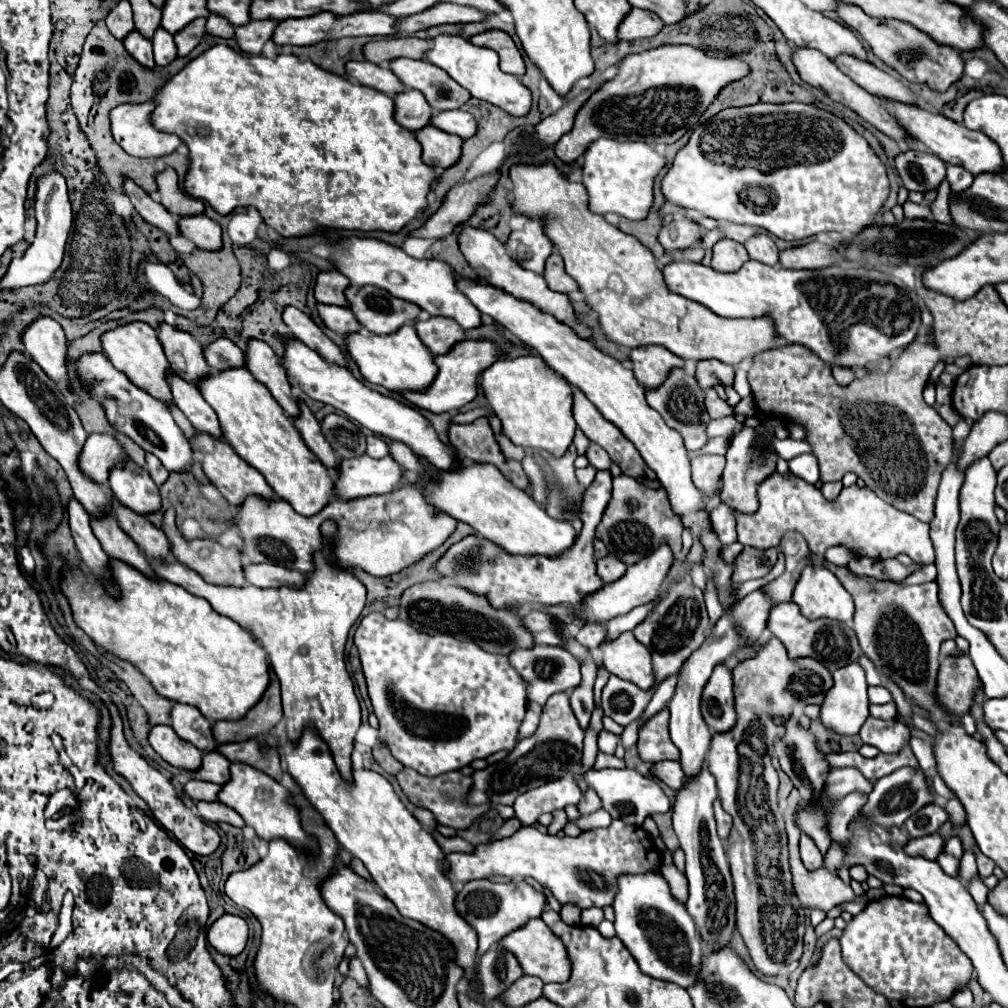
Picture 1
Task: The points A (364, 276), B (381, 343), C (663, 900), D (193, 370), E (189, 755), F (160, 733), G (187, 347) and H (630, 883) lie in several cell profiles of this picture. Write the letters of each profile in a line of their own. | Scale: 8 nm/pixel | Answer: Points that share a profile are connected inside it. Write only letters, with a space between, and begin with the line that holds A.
A
B
C H
D G
E F

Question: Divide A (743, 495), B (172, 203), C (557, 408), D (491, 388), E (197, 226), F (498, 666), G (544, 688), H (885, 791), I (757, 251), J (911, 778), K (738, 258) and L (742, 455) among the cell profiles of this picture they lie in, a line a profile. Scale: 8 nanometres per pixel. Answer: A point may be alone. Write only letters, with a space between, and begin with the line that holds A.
A L
B
C D
E
F
G
H J
I
K

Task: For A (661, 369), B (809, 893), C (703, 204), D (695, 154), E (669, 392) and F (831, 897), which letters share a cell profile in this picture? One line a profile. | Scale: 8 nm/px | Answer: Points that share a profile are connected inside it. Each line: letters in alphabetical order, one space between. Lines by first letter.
A
B F
C D
E

